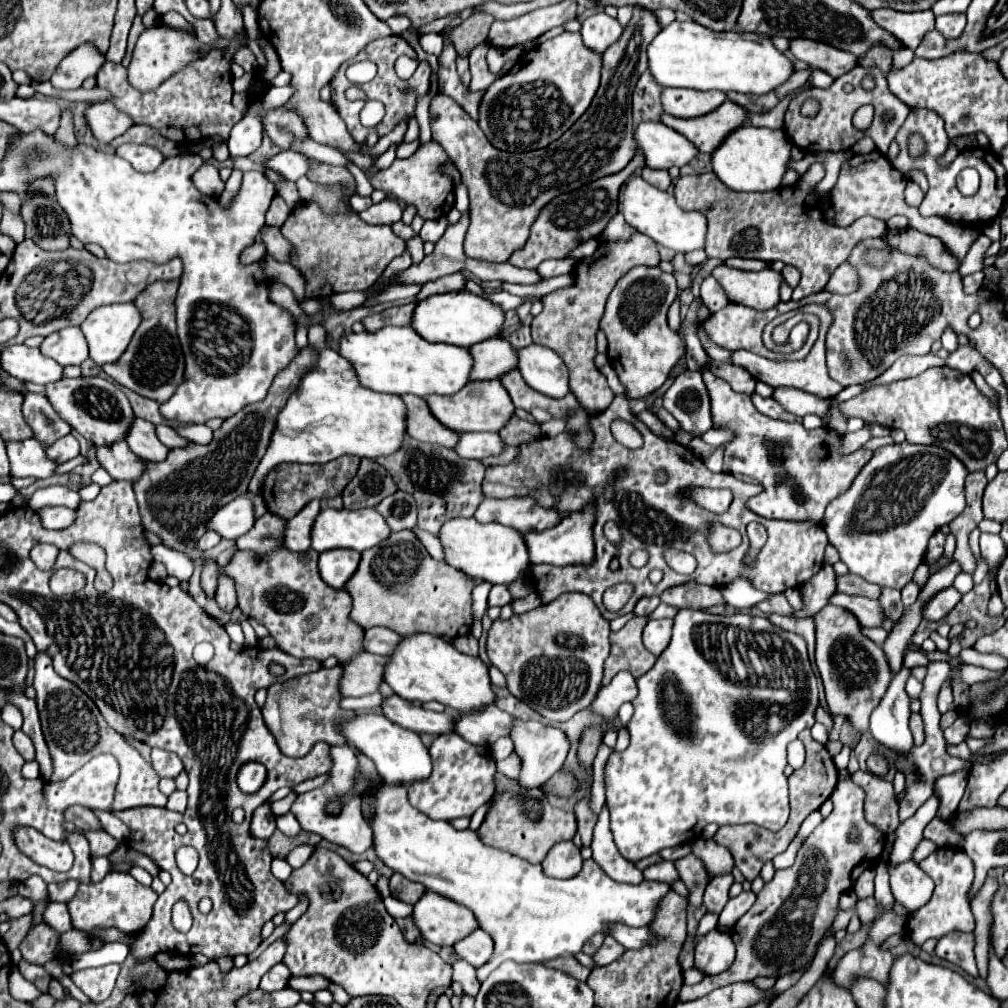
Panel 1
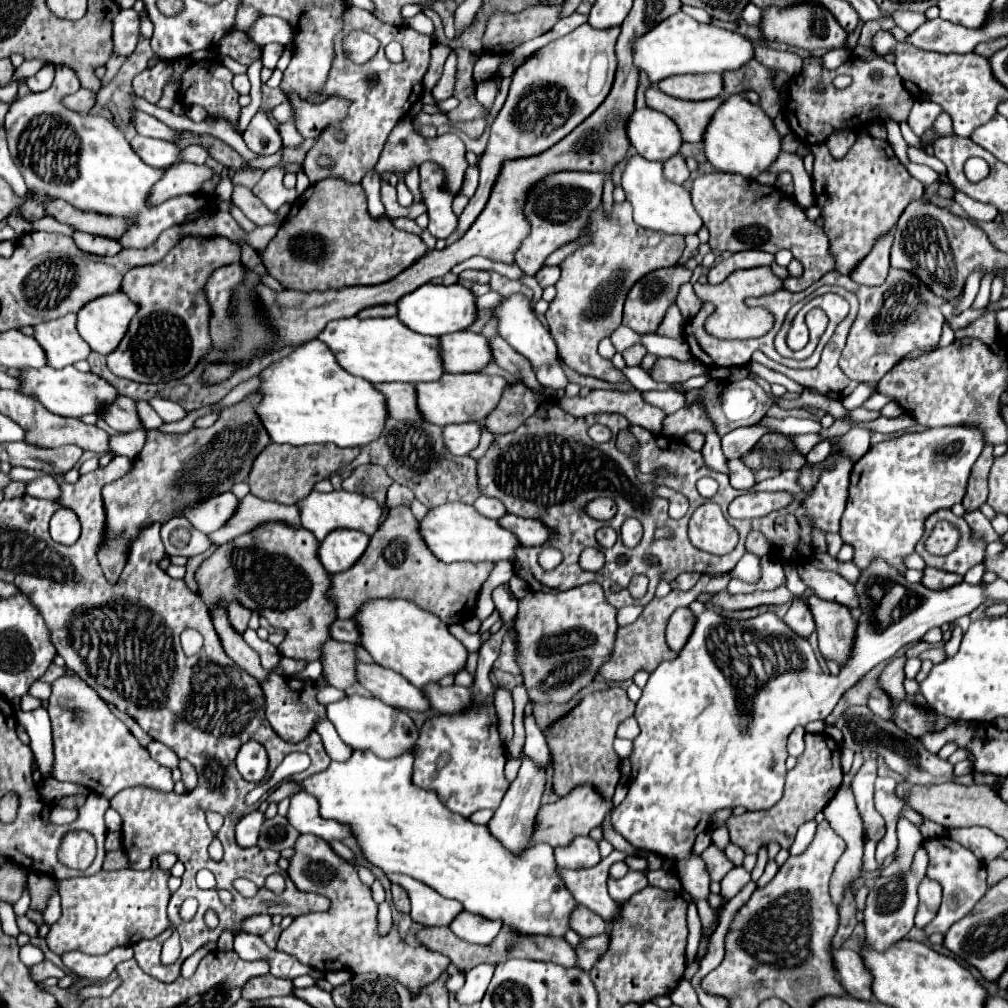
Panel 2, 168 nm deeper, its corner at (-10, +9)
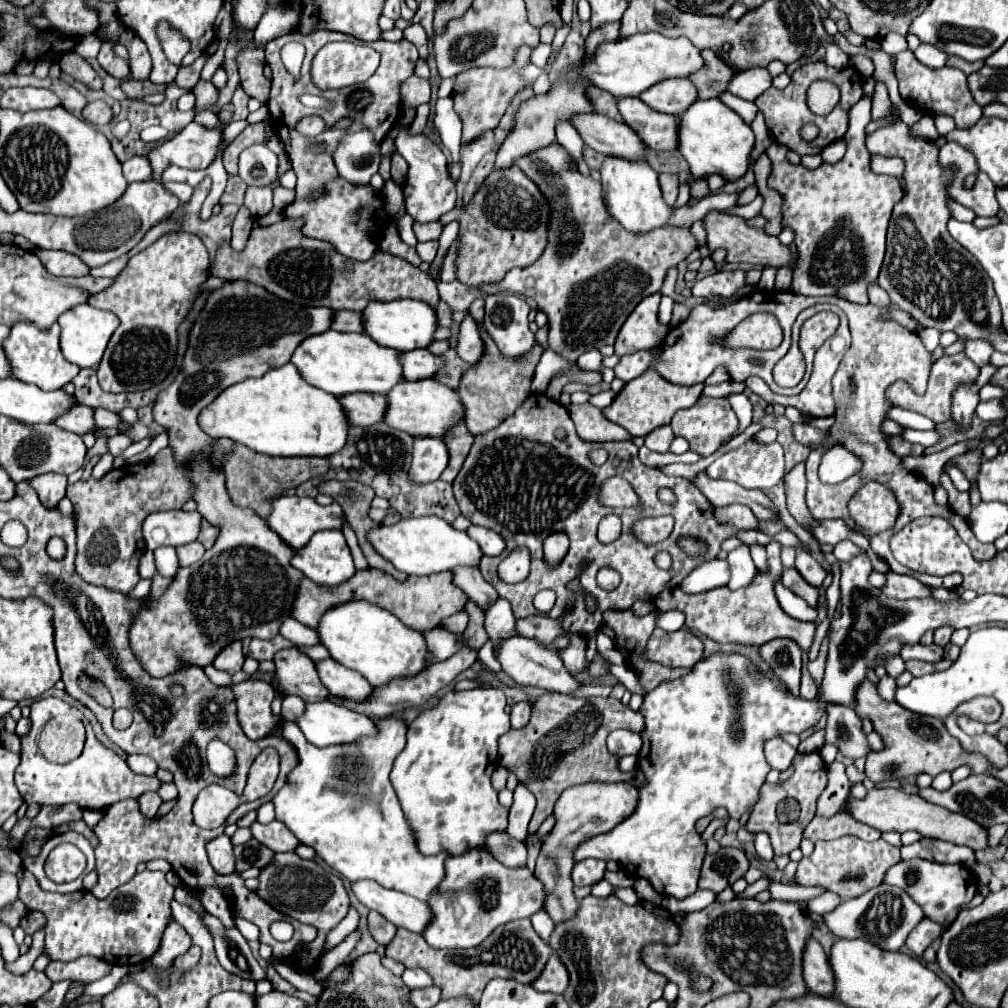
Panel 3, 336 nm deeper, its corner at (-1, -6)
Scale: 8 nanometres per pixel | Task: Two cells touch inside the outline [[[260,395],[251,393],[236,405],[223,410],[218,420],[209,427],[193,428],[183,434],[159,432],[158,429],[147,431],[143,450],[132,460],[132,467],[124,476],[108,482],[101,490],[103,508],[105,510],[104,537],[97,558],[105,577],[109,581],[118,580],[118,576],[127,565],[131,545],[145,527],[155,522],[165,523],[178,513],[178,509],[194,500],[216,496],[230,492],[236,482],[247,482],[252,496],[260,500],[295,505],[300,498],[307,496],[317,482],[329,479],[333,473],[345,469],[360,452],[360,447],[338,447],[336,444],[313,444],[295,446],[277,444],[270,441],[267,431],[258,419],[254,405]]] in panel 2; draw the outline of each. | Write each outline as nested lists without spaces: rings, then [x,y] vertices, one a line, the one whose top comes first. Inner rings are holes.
[[[251,393],[236,405],[223,410],[218,420],[209,427],[193,428],[183,434],[169,434],[159,432],[158,429],[147,431],[147,438],[143,450],[132,460],[132,467],[124,476],[108,482],[101,490],[103,508],[105,510],[104,537],[100,548],[97,549],[97,558],[105,577],[109,581],[118,580],[118,576],[127,565],[131,545],[138,534],[145,527],[155,522],[165,523],[178,513],[178,509],[194,500],[203,500],[205,497],[216,496],[230,492],[236,482],[246,482],[253,461],[258,453],[269,444],[267,431],[258,419],[254,405],[260,400],[260,395]]]
[[[270,441],[253,461],[246,482],[252,496],[260,500],[295,505],[307,496],[317,482],[329,479],[333,473],[345,469],[360,452],[360,447],[338,447],[336,444],[295,446]]]

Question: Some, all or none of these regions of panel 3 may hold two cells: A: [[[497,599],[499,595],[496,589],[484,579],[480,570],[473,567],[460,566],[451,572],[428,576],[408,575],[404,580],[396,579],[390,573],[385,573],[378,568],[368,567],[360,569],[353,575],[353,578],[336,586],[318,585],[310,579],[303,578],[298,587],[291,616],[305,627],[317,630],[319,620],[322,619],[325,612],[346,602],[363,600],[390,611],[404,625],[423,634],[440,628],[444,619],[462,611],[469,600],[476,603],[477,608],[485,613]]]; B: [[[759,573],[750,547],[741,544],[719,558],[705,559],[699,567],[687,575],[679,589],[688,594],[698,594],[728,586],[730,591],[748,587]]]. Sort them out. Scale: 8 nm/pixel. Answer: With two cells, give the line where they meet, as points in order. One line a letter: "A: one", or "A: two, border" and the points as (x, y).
A: two, border (452, 571), (453, 581), (469, 599)
B: two, border (724, 556), (730, 572), (728, 585)

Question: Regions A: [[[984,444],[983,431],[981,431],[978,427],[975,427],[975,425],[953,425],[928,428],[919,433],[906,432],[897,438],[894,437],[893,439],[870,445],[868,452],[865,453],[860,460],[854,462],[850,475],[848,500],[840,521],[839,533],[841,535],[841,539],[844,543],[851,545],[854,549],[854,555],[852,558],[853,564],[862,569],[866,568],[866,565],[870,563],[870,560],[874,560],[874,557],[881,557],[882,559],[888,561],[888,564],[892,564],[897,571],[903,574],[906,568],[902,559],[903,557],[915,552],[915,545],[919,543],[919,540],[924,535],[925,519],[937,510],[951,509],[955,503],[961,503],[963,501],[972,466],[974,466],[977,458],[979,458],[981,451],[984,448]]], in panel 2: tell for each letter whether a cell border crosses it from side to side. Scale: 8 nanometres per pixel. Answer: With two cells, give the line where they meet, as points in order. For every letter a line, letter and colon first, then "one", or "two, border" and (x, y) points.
A: one

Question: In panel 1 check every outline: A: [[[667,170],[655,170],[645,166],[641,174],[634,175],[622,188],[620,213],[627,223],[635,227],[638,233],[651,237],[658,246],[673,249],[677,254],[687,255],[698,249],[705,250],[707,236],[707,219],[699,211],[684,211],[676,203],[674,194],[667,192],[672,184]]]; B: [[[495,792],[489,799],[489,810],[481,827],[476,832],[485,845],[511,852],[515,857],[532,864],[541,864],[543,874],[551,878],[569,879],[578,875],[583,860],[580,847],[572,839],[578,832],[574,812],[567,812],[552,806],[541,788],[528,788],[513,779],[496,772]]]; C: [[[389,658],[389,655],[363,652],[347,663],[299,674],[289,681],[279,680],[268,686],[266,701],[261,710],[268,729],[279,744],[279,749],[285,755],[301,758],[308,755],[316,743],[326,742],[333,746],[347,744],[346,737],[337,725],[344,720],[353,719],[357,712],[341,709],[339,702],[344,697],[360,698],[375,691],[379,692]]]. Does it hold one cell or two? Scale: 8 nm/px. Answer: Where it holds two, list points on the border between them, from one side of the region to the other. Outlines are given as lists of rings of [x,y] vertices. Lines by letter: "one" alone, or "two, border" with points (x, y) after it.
A: two, border (641, 175), (644, 180), (657, 188), (666, 190)
B: two, border (571, 840), (567, 839), (557, 842), (546, 853), (541, 863)
C: two, border (343, 664), (339, 689), (344, 696)

